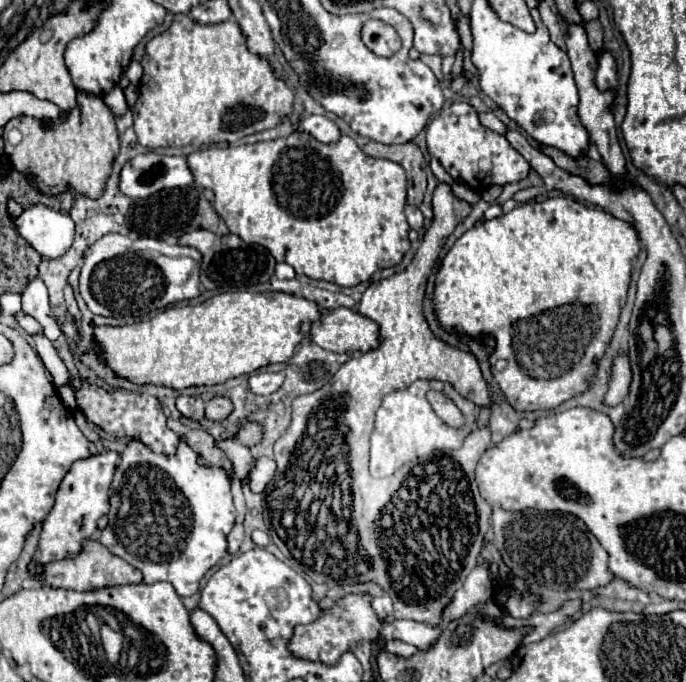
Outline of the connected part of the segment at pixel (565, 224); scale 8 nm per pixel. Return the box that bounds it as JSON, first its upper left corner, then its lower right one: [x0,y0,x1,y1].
[432,198,640,410]

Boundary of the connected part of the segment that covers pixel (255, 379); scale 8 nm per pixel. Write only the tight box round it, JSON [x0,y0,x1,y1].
[248,364,285,396]

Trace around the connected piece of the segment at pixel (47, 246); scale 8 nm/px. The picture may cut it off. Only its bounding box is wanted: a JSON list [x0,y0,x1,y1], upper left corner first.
[14,204,74,260]

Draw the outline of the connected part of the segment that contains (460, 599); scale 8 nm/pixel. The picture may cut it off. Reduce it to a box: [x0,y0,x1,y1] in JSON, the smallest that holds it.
[444,562,494,620]

